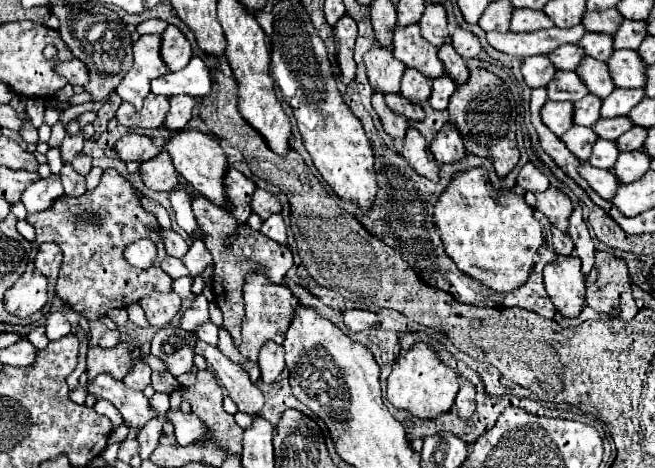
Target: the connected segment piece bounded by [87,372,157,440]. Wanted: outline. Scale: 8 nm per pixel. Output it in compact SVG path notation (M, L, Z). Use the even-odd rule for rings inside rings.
M103 372L99 378L93 378L87 382L87 394L95 396L97 400L109 400L123 416L125 424L129 426L129 434L126 440L135 439L137 430L143 427L143 424L157 414L149 408L149 400L143 396L139 390L127 388L123 382L111 378L111 374Z

